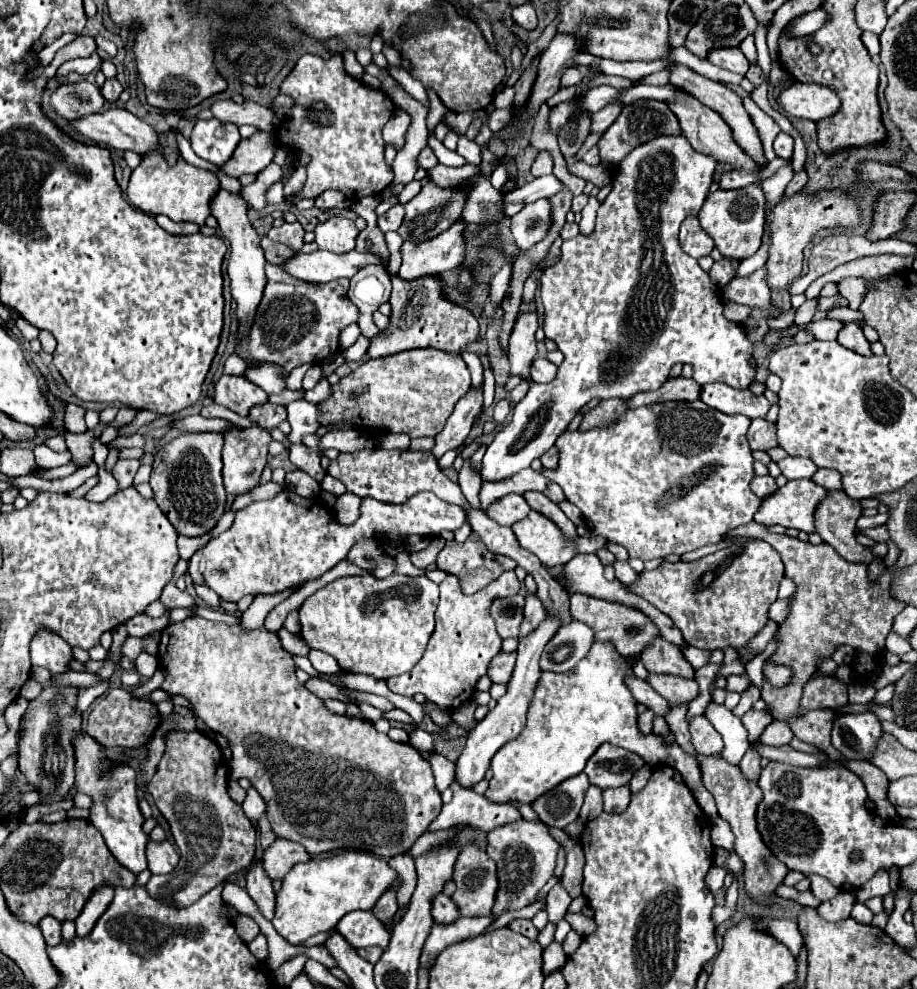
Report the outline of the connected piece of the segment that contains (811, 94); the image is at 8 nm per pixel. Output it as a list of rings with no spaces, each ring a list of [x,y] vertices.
[[[793,83],[789,89],[779,93],[777,105],[791,117],[817,123],[833,117],[841,107],[841,99],[833,89],[817,83]]]

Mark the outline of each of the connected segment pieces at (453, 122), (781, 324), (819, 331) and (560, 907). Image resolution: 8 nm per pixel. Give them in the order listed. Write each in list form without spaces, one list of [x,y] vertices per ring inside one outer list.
[[[449,111],[449,113],[445,115],[445,121],[447,121],[447,125],[449,125],[451,129],[457,129],[457,131],[465,133],[465,131],[467,131],[467,125],[473,121],[473,115],[481,115],[483,121],[487,119],[485,111],[467,111],[467,113],[451,113],[451,111]]]
[[[791,308],[780,317],[768,318],[766,322],[771,329],[785,329],[794,322],[796,309]]]
[[[821,319],[817,323],[811,323],[811,325],[803,325],[807,327],[815,339],[837,339],[837,333],[841,329],[841,321],[835,321],[835,319]]]
[[[555,885],[549,891],[549,895],[547,895],[547,915],[549,915],[549,921],[551,923],[559,923],[565,917],[569,903],[571,903],[571,897],[565,891],[565,887],[563,885]]]

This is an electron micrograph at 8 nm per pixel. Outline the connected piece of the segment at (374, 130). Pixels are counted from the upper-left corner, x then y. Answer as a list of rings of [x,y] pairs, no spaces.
[[[303,55],[297,61],[295,69],[289,73],[289,77],[283,81],[281,93],[291,95],[295,99],[295,105],[291,107],[291,117],[283,121],[277,129],[277,137],[283,147],[311,155],[311,163],[307,165],[307,183],[299,195],[295,195],[293,199],[285,199],[289,205],[295,205],[299,199],[315,199],[325,189],[337,189],[347,199],[357,201],[367,195],[379,195],[391,185],[393,169],[385,163],[385,141],[381,137],[381,129],[393,113],[393,101],[381,89],[369,89],[363,81],[349,77],[343,69],[341,55],[335,55],[331,59]]]

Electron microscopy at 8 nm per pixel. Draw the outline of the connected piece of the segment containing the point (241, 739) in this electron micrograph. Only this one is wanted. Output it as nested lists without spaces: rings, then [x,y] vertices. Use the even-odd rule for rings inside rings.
[[[191,617],[191,619],[185,619],[181,623],[169,623],[161,631],[159,667],[165,673],[165,681],[161,683],[159,689],[167,691],[169,695],[183,695],[185,699],[189,699],[195,713],[207,723],[207,727],[213,729],[215,733],[221,733],[227,739],[227,743],[233,751],[233,759],[229,763],[229,779],[233,779],[233,781],[237,781],[241,777],[249,779],[253,783],[253,787],[259,791],[259,795],[265,799],[265,803],[269,805],[267,817],[269,817],[271,827],[277,833],[277,837],[301,843],[311,855],[327,853],[333,849],[355,849],[355,851],[373,853],[373,855],[383,857],[383,859],[391,859],[395,855],[405,853],[415,843],[415,839],[427,831],[429,823],[439,815],[439,811],[443,807],[441,795],[435,789],[431,765],[421,757],[421,753],[407,743],[395,743],[387,735],[377,733],[373,723],[369,723],[369,721],[349,719],[347,715],[331,713],[319,697],[315,697],[305,685],[301,685],[297,681],[297,677],[295,677],[297,667],[295,667],[293,655],[281,647],[277,633],[271,633],[265,627],[247,631],[241,625],[225,625],[225,623],[217,623],[217,621],[207,621],[203,617]]]

